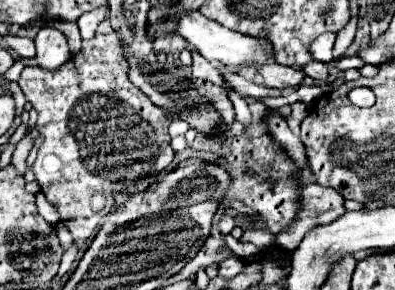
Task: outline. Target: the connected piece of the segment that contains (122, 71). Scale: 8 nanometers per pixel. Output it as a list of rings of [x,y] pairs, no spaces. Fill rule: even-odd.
[[[105,18],[93,40],[83,42],[81,54],[73,56],[59,72],[47,72],[39,66],[25,66],[19,78],[19,86],[25,98],[37,110],[37,130],[45,138],[37,152],[37,160],[31,166],[41,192],[57,208],[63,224],[71,232],[75,246],[83,248],[93,236],[101,218],[112,211],[111,192],[139,192],[155,182],[155,176],[165,170],[173,160],[169,124],[177,118],[167,108],[155,106],[127,76],[129,60],[125,58],[123,42]]]

